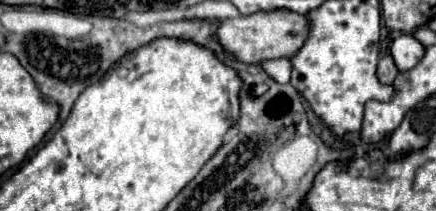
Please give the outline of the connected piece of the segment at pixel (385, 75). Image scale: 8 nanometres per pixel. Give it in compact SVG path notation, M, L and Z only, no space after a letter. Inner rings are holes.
M389 54L383 56L383 58L379 60L379 66L377 66L377 76L379 76L379 80L381 80L383 84L393 84L395 78L397 78L397 74L399 74L399 70L397 70L393 58L391 58Z

